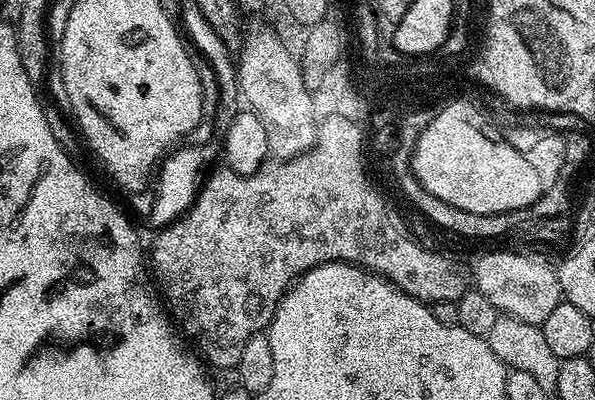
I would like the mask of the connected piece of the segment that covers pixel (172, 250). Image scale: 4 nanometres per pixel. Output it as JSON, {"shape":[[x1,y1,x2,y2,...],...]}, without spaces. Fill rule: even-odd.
{"shape":[[329,120,328,124,321,129,319,142,305,153,300,153,298,157,292,157,284,163,266,163,261,168,256,169,251,175,239,175,227,167,220,167,208,174,204,178,203,184,197,190,196,197,188,210,177,218,173,224,162,228,157,238,153,241,153,261,151,257,151,273,159,286,160,296,167,306,168,312,175,319,185,323,185,327,190,333,197,336,204,346,205,353,212,357,209,363,213,367,221,365,239,365,240,356,243,355,244,345,251,339,253,333,264,330,269,322,273,320,273,312,277,310,277,304,285,298,285,293,297,278,302,277,308,269,314,269,317,265,322,265,328,261,348,261,351,265,360,265,363,269,368,269,371,273,378,273,380,277,386,277,391,284,399,287,407,295,415,299,432,303,439,300,451,300,458,302,465,292,471,289,471,273,468,268,464,269,453,257,448,257,445,253,436,253,433,249,424,249,413,237,408,237,406,226,400,225,398,221,388,219,387,214,382,209,381,201,378,201,377,194,370,189,365,177,362,177,361,166,363,160,363,150,357,145,357,129,345,120]]}

